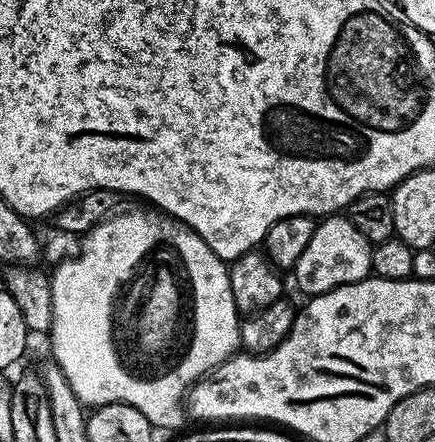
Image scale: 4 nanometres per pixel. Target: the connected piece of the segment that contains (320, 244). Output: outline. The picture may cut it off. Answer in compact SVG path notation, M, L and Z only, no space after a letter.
M332 214L322 217L313 230L313 238L309 238L309 246L297 258L293 275L295 284L304 292L304 297L320 296L337 286L352 284L358 280L366 280L372 275L372 244L360 234L349 222L346 215Z

